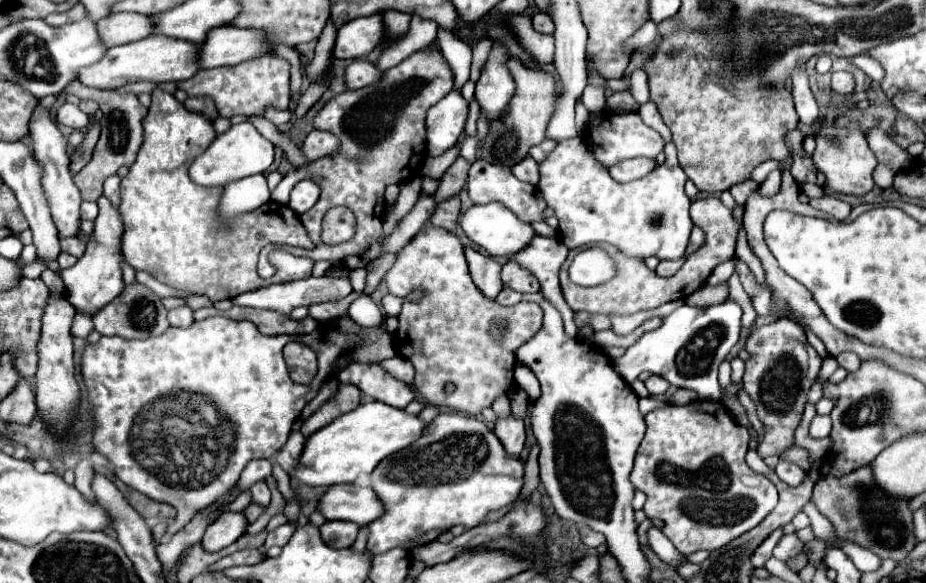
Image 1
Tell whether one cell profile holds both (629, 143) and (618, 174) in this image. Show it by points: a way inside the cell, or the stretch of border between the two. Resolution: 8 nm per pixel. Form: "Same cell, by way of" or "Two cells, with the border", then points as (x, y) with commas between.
Two cells, with the border (608, 168), (612, 167), (615, 163), (620, 163), (621, 161), (624, 161), (625, 159), (646, 157), (655, 160)

